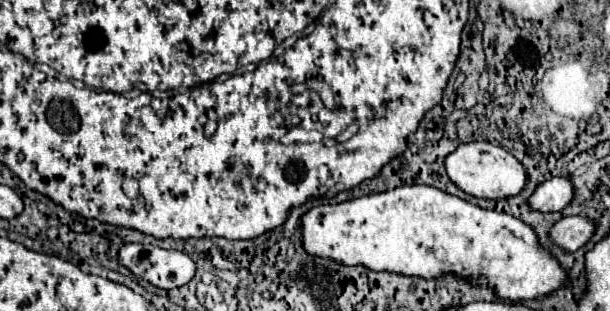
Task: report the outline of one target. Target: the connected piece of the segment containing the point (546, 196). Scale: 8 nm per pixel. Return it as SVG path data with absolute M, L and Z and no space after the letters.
M552 178L540 184L528 202L540 212L560 212L572 202L572 196L576 196L576 188L570 178Z

